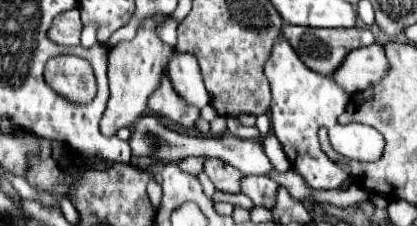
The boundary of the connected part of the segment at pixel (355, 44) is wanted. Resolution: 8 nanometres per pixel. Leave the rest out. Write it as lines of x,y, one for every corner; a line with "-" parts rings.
286,24
282,28
282,34
288,40
288,44
292,44
294,52
300,56
300,60
310,70
324,74
324,76
332,76
340,68
340,64
344,62
348,52
374,44
374,36
372,36
370,28
360,28
360,26
358,28
308,28
308,26

